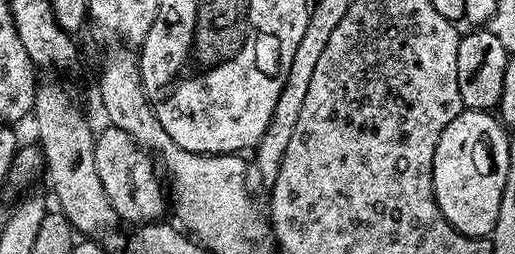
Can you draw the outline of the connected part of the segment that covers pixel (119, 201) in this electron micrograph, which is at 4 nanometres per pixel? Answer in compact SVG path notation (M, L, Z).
M110 126L104 129L104 132L100 131L95 138L95 157L97 158L97 174L101 177L101 186L105 186L105 194L109 194L109 202L113 210L119 215L120 221L132 220L132 225L135 226L158 221L162 217L159 215L162 214L163 207L165 209L168 207L169 200L165 195L165 184L157 171L156 161L150 152L145 151L137 142L133 142L133 138L125 134L125 130L117 130Z

